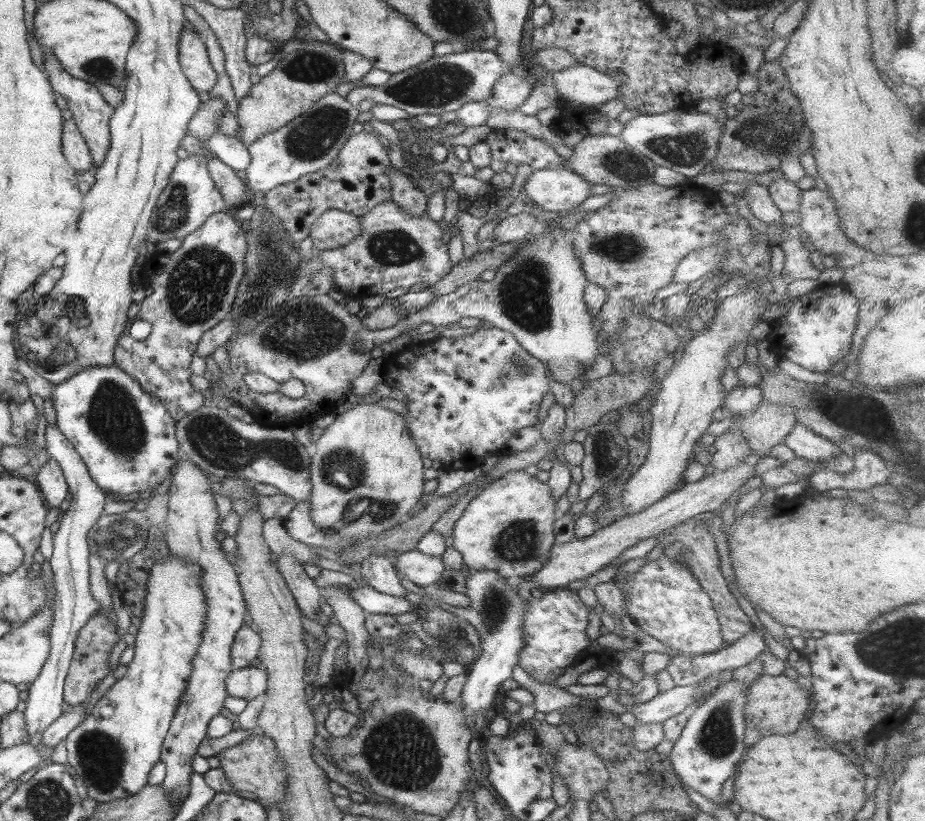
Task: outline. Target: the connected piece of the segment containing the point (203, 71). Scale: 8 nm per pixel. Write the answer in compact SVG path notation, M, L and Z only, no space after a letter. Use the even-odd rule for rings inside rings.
M188 22L183 24L178 41L179 63L186 78L197 92L210 92L216 84L216 71L212 69L206 44Z

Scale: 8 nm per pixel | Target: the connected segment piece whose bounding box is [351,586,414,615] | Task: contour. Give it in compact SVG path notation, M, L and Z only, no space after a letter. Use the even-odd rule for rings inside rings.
M360 587L360 588L351 588L352 598L369 614L406 614L406 612L412 612L414 606L411 608L398 608L398 597L380 592L378 589L372 587Z

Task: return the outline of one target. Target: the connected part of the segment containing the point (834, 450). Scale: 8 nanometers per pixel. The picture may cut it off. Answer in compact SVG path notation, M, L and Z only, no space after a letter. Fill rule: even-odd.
M800 423L795 424L795 427L790 431L784 442L792 452L795 452L795 456L798 459L825 461L838 453L842 453L841 449L834 442L822 438L810 428L806 428Z

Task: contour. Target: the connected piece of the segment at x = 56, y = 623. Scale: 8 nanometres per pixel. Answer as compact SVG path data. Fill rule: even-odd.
M48 424L45 430L45 447L62 469L69 492L73 498L65 506L60 515L60 527L53 536L53 553L48 562L55 579L56 597L53 606L53 623L49 628L50 650L44 666L40 669L39 677L29 688L30 696L26 701L26 731L29 733L24 744L30 742L32 734L46 731L46 728L63 714L63 693L65 679L68 677L73 652L75 651L78 631L84 626L90 616L100 610L98 602L92 596L89 585L89 558L91 555L88 544L90 529L105 514L105 492L93 482L87 466L81 456L75 451L73 444L58 430L58 427Z

